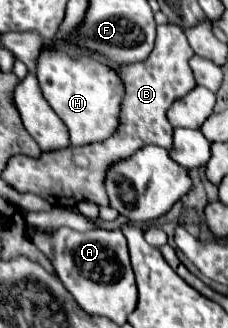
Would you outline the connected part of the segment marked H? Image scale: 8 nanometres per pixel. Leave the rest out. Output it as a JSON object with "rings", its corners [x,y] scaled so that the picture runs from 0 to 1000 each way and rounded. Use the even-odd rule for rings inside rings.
{"rings":[[[175,159],[158,232],[193,299],[298,384],[316,445],[465,427],[518,390],[526,329],[553,280],[526,226],[500,207],[474,207],[412,177],[325,183],[272,171],[272,159]]]}

